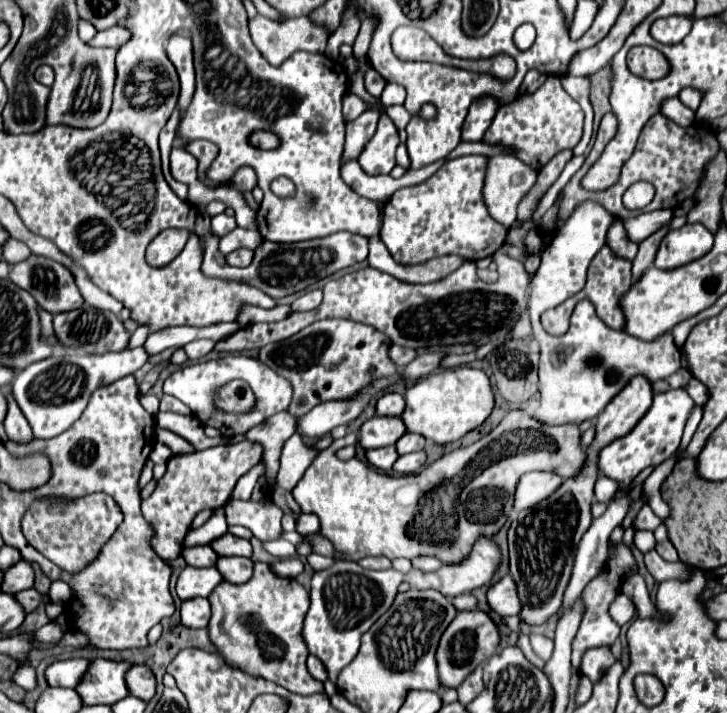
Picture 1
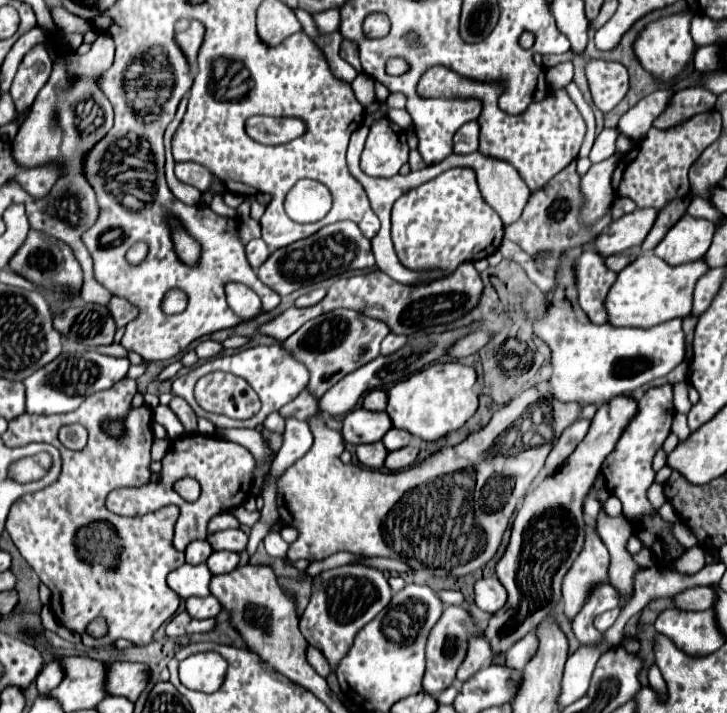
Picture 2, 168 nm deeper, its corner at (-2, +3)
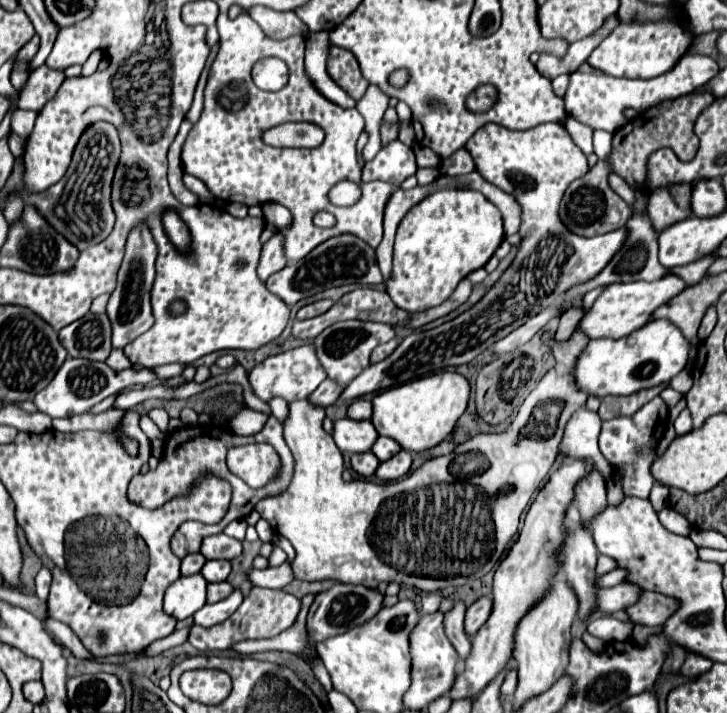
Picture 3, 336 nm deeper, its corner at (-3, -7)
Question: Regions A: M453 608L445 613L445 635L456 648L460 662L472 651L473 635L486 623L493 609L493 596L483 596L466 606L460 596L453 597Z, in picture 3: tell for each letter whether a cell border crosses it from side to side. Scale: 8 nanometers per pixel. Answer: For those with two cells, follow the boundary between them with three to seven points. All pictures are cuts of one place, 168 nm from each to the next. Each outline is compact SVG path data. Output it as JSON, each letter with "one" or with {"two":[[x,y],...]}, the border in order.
{"A":{"two":[[467,606],[463,626],[464,630],[471,637]]}}

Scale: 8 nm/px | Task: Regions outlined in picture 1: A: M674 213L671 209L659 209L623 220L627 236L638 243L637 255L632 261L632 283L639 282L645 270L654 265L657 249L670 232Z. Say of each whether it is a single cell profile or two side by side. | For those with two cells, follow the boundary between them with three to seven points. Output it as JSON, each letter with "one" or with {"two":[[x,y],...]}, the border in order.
{"A":{"two":[[667,225],[665,224],[638,243]]}}

